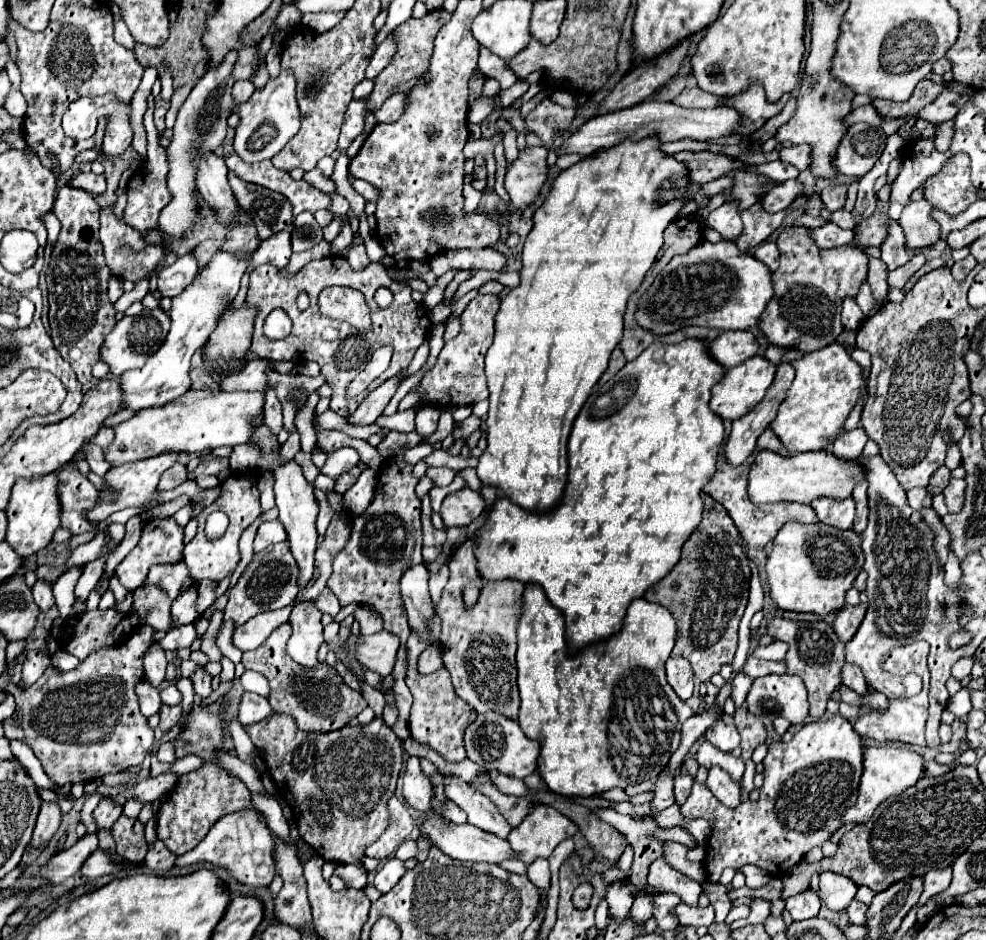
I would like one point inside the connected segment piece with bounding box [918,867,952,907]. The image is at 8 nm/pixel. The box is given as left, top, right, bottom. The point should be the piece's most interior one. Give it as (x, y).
(935, 881)

